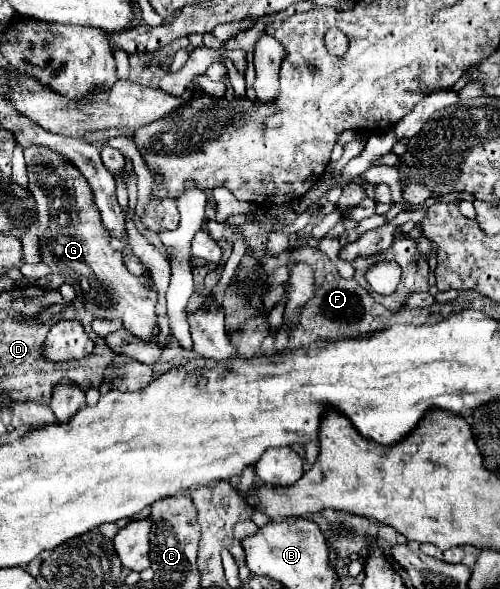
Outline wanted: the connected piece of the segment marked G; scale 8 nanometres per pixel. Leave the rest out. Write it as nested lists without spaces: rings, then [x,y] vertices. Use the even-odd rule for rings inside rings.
[[[45,147],[27,149],[25,163],[29,171],[29,191],[37,201],[37,235],[43,243],[41,259],[51,267],[51,275],[39,279],[37,285],[57,289],[59,285],[69,283],[93,317],[123,319],[129,333],[147,341],[153,339],[153,327],[157,325],[157,291],[145,287],[143,277],[131,275],[125,269],[121,253],[109,247],[109,233],[101,223],[101,215],[85,177],[77,173],[69,161]]]

